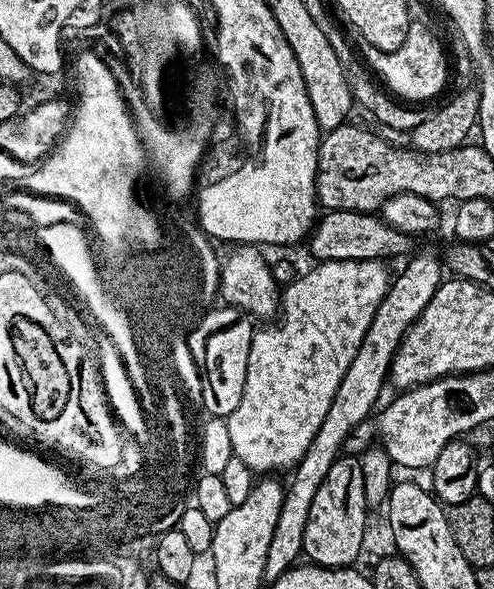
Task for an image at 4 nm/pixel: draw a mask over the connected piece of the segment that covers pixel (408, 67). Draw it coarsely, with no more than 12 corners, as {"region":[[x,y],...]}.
{"region":[[412,21],[389,53],[359,42],[359,56],[389,94],[431,102],[448,81],[444,49]]}

